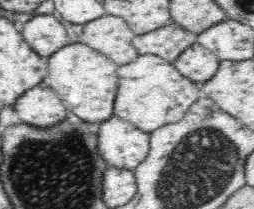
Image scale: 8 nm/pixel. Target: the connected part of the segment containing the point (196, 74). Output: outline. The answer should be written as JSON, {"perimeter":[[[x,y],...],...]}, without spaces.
{"perimeter":[[[195,42],[177,56],[173,65],[185,78],[201,85],[216,74],[219,62],[215,54]]]}

